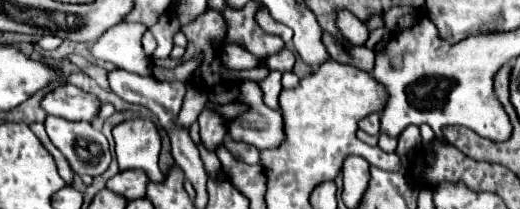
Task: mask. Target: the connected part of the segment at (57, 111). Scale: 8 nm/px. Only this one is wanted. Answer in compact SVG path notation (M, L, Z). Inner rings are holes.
M61 84L59 88L55 88L51 94L43 98L41 106L47 114L53 114L53 116L93 122L99 114L101 100L83 92L73 84Z

